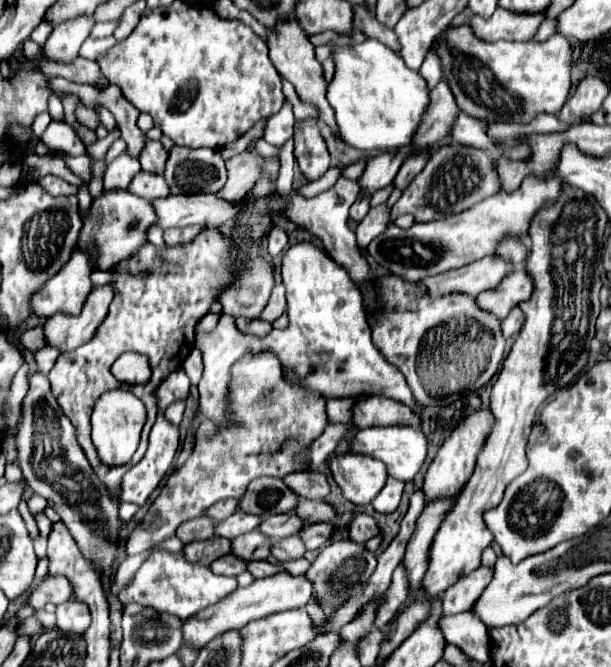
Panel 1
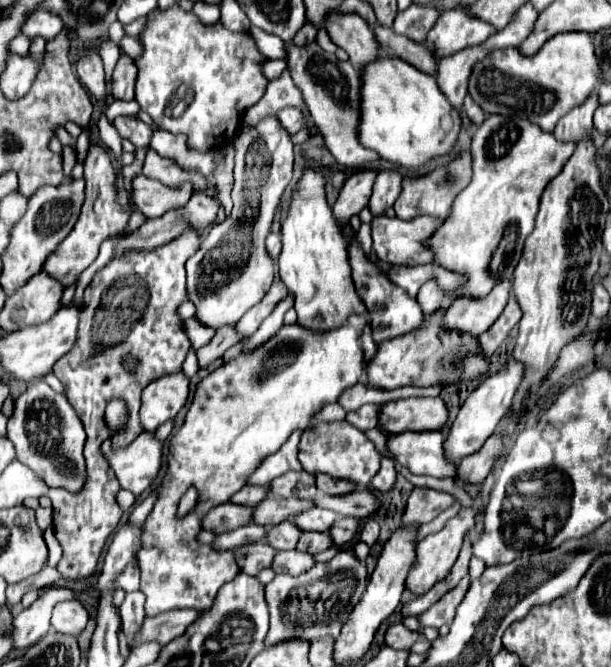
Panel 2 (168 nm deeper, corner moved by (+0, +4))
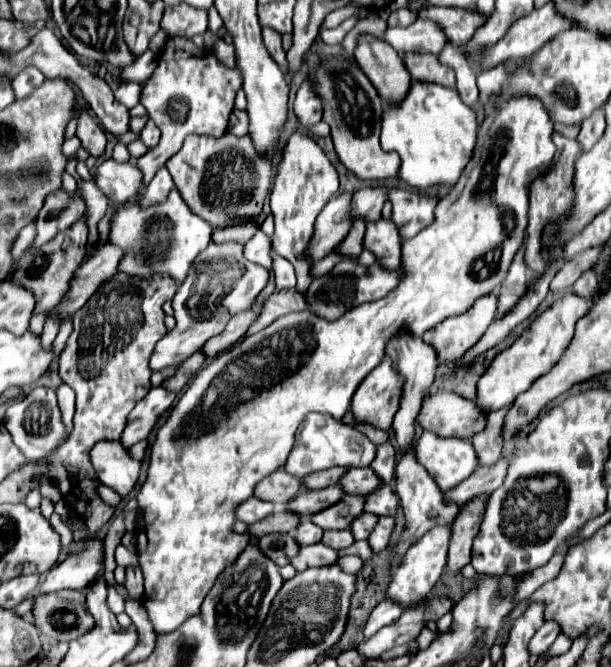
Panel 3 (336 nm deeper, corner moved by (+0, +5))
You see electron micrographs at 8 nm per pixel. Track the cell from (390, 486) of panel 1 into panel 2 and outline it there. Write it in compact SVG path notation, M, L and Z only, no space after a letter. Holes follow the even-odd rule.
M382 457L382 467L380 471L374 475L372 479L372 487L380 493L384 491L390 491L394 487L394 481L396 481L396 469L394 469L394 463L388 459L388 457Z

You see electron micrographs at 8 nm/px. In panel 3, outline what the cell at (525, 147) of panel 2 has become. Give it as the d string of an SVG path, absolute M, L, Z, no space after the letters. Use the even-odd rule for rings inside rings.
M522 96L522 98L510 98L508 102L498 102L494 106L494 110L484 118L484 122L480 124L478 128L478 144L474 148L474 156L470 160L470 164L466 164L458 184L440 200L440 204L436 206L436 220L424 228L422 232L418 232L414 238L402 242L402 268L406 270L406 276L402 278L402 282L398 284L396 290L392 290L388 296L376 300L376 302L368 302L368 304L358 304L354 308L350 308L348 312L344 312L340 318L336 320L326 320L326 318L320 318L316 316L314 312L308 312L308 310L302 310L302 312L296 312L296 314L286 314L278 320L274 320L268 328L264 328L262 332L254 334L254 336L248 336L244 340L240 340L234 348L222 352L220 356L216 356L212 362L208 362L198 374L196 378L188 384L188 388L184 390L182 398L178 400L178 404L172 408L166 424L158 430L158 436L152 444L152 454L150 454L150 468L148 468L148 478L144 482L144 486L140 488L140 494L138 494L138 502L140 502L140 518L138 518L138 534L136 534L136 554L138 554L138 562L140 562L140 568L142 568L142 574L144 574L144 606L148 610L148 616L150 616L150 622L154 626L154 630L158 634L162 632L172 632L174 628L178 628L186 618L194 616L202 604L202 600L206 598L206 592L210 592L210 588L214 586L214 580L222 574L224 568L228 568L230 564L234 564L234 560L240 556L240 552L246 548L246 544L250 544L250 536L244 536L244 534L234 534L232 532L232 524L234 524L234 508L244 502L246 498L252 496L252 488L256 482L260 482L264 476L272 474L278 470L278 466L282 466L290 454L290 448L294 446L294 432L298 430L300 422L306 418L306 414L310 412L322 412L322 414L330 414L334 416L336 420L342 420L344 414L350 410L350 402L352 402L352 396L356 392L356 388L360 386L360 382L382 362L384 358L384 348L386 348L386 342L396 336L398 328L400 326L406 326L410 328L412 334L416 336L422 336L422 332L434 328L434 324L440 324L442 320L450 318L450 316L458 316L462 312L468 312L472 306L474 306L474 300L478 300L480 296L484 294L490 294L494 292L494 288L498 288L506 274L508 274L508 268L510 268L510 262L514 258L514 254L518 252L518 248L522 246L524 242L524 230L528 226L528 194L530 194L530 184L534 182L536 176L540 176L542 172L546 172L552 164L552 158L556 154L556 146L552 142L552 132L554 132L554 126L546 114L546 110L540 106L540 104L528 104L528 96ZM216 384L226 384L224 388L218 388L220 394L218 394L218 400L208 408L204 406L204 396L210 392L210 388L216 388Z

